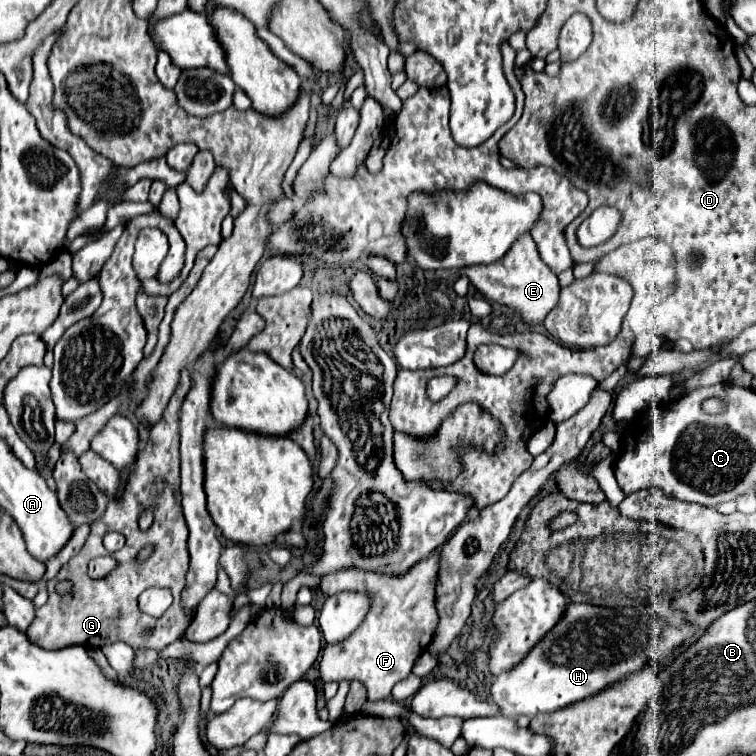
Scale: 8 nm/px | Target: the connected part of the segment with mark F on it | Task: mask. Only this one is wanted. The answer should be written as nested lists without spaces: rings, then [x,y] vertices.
[[[433,552],[431,556],[409,568],[409,572],[397,576],[361,568],[341,568],[337,572],[321,576],[319,588],[323,594],[333,594],[339,590],[359,590],[371,592],[373,596],[373,606],[361,626],[353,632],[353,636],[347,636],[341,644],[325,646],[319,664],[323,682],[341,682],[345,678],[353,678],[365,684],[367,699],[371,702],[391,696],[395,682],[411,674],[415,660],[421,656],[421,652],[425,652],[439,624],[439,614],[435,608],[435,580],[439,572],[439,560],[441,554]]]

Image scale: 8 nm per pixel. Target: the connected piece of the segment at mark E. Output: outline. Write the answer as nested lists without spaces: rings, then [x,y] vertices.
[[[523,234],[511,250],[505,254],[505,258],[497,260],[495,264],[489,266],[469,266],[463,270],[471,284],[489,300],[499,302],[519,314],[519,318],[529,324],[537,326],[543,324],[545,316],[557,306],[559,300],[559,280],[557,276],[549,270],[547,264],[541,262],[537,246],[529,234]]]

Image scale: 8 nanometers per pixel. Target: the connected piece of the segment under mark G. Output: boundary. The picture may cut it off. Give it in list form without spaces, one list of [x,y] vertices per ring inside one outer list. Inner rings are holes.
[[[183,368],[177,390],[173,392],[161,420],[151,430],[151,440],[141,448],[135,460],[123,498],[109,504],[105,516],[97,520],[97,524],[93,524],[85,548],[75,558],[71,558],[69,564],[63,566],[53,580],[47,580],[49,600],[45,606],[37,610],[37,616],[27,630],[29,640],[39,644],[41,648],[45,650],[61,650],[69,646],[101,648],[105,644],[123,640],[135,650],[159,652],[173,640],[181,638],[189,628],[191,622],[185,620],[185,612],[181,612],[181,588],[185,588],[185,572],[189,570],[189,550],[187,550],[189,530],[183,518],[181,492],[179,492],[179,408],[189,388],[191,388],[191,374],[187,368]],[[151,502],[155,502],[155,520],[147,532],[141,532],[137,526],[137,516]],[[107,532],[123,534],[127,538],[125,548],[119,552],[107,552],[101,542]],[[145,546],[153,546],[153,554],[147,560],[139,560],[137,554]],[[97,556],[115,558],[117,570],[111,570],[101,580],[89,578],[87,564]],[[59,580],[73,580],[75,594],[59,596],[55,592],[55,584]],[[151,586],[169,588],[175,598],[171,608],[159,618],[147,616],[137,608],[137,596]],[[115,624],[129,626],[133,628],[133,632],[115,632]]]

